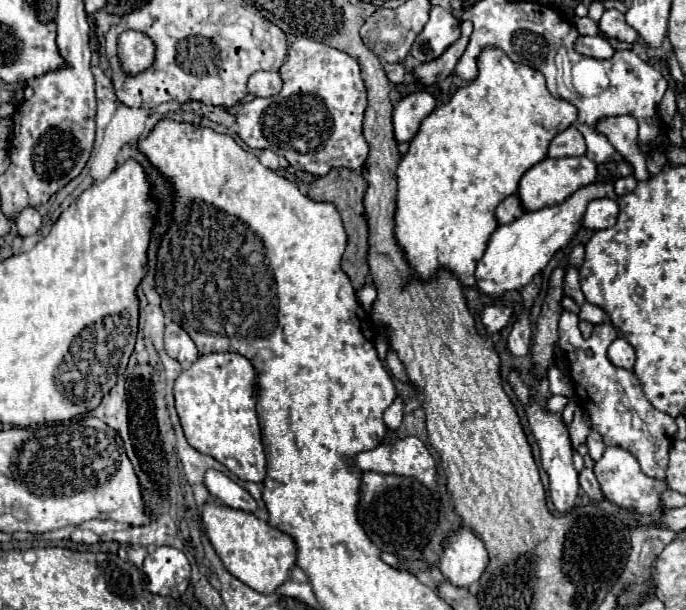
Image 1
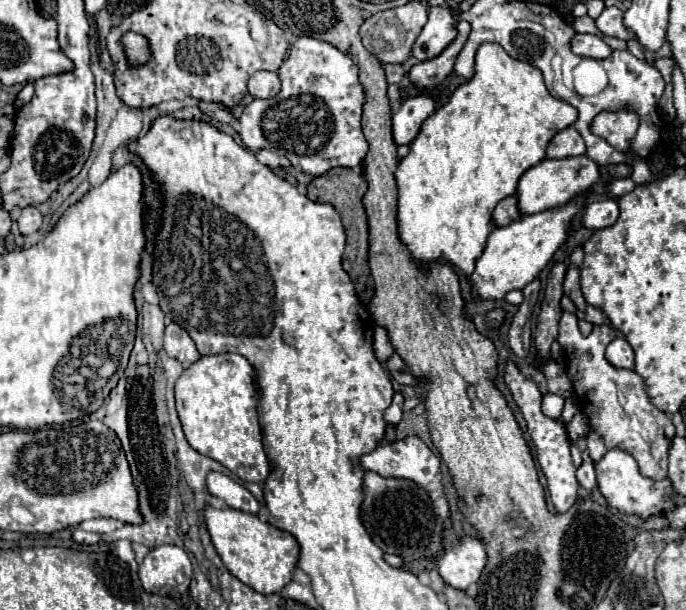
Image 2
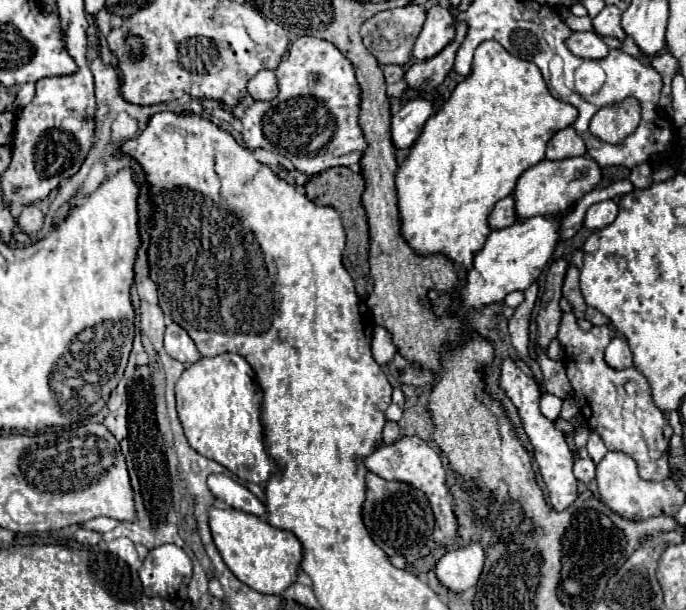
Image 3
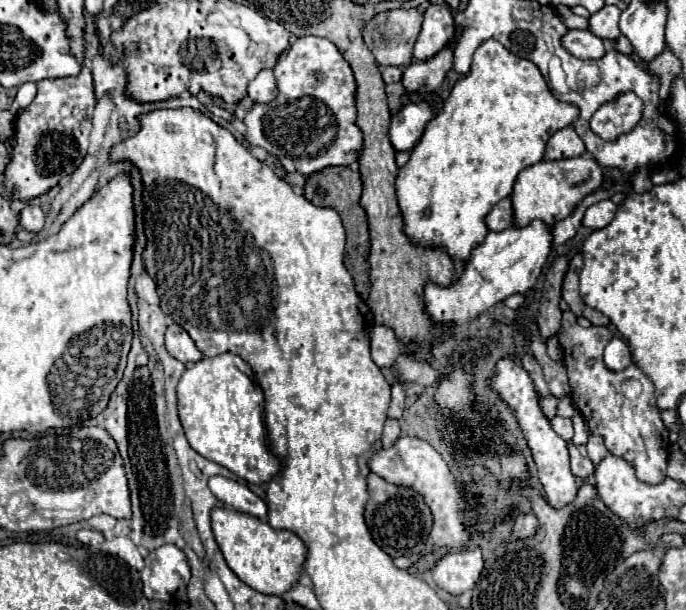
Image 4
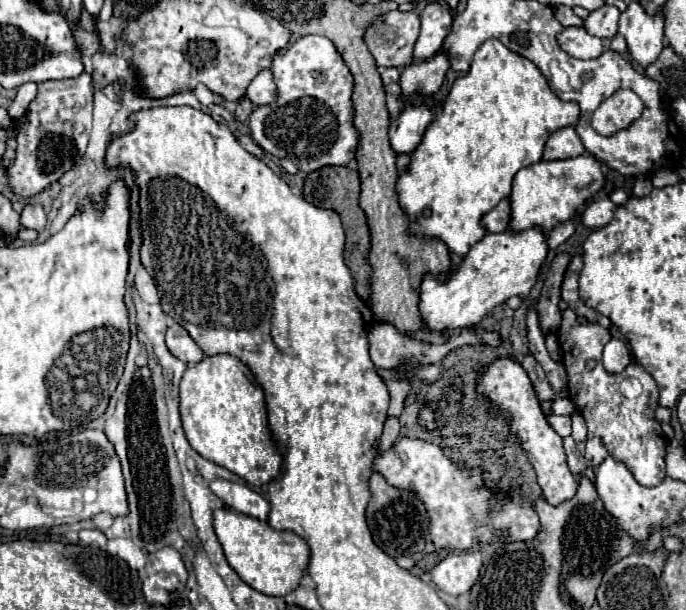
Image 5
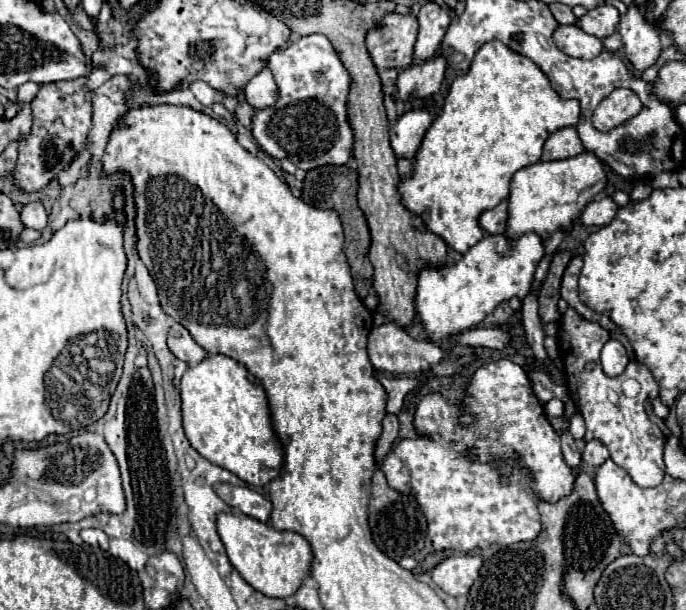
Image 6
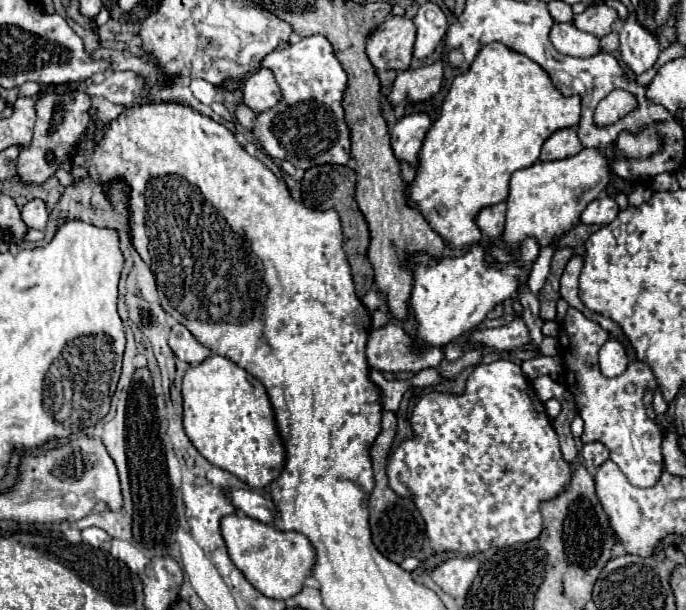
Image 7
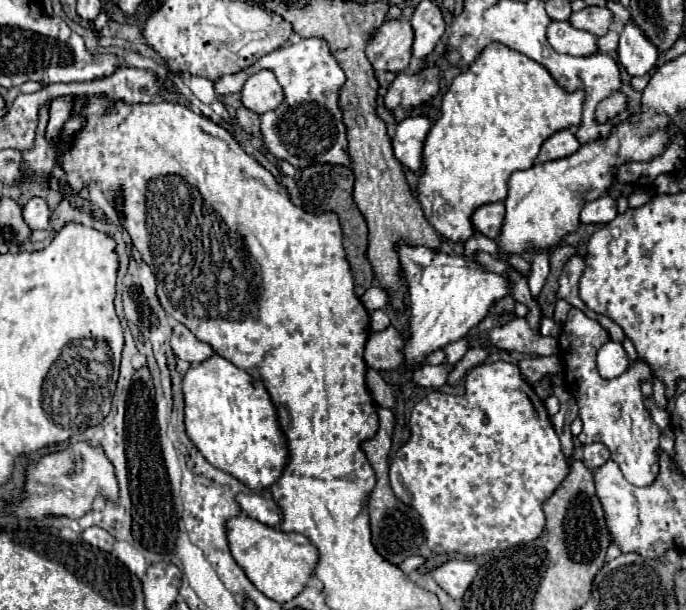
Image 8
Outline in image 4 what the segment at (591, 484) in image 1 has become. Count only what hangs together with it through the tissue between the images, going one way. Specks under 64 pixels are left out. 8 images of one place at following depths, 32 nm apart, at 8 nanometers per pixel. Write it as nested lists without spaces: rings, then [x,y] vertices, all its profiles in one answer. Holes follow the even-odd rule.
[[[568,440],[566,444],[568,444],[568,454],[570,454],[570,470],[572,470],[572,474],[582,476],[582,478],[590,476],[594,472],[592,462],[578,452],[578,448],[576,448],[576,444],[572,440]]]

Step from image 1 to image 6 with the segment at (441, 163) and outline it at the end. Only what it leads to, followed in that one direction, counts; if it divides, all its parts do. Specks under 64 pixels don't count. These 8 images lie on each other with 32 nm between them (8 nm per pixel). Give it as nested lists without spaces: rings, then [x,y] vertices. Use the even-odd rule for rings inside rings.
[[[492,40],[476,52],[470,70],[452,82],[444,100],[444,112],[432,122],[416,154],[416,174],[412,174],[412,178],[402,178],[400,182],[404,206],[410,212],[416,212],[448,246],[464,254],[472,244],[478,244],[484,238],[478,216],[508,198],[514,172],[538,162],[546,138],[560,128],[576,126],[578,120],[578,100],[562,100],[550,86],[548,76],[530,58]]]

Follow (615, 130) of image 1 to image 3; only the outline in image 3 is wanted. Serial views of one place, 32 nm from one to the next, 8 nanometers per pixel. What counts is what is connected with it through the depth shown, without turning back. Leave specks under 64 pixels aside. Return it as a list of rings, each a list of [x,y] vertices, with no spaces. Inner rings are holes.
[[[624,98],[618,104],[600,108],[590,120],[590,132],[604,142],[618,144],[624,136],[632,134],[640,122],[640,102]],[[640,164],[630,172],[630,182],[634,184],[636,190],[644,190],[652,184],[652,170],[648,164]]]

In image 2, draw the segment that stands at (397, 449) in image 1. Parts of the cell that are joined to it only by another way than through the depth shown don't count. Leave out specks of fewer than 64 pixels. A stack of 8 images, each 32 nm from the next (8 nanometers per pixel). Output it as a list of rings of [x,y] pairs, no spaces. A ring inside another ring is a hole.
[[[406,436],[402,440],[394,440],[392,444],[382,444],[378,446],[374,452],[366,454],[360,458],[362,466],[366,470],[372,470],[384,478],[406,478],[412,480],[416,486],[424,488],[432,500],[436,518],[440,518],[444,522],[444,530],[452,530],[452,522],[450,522],[450,506],[448,506],[448,498],[442,486],[442,468],[440,468],[440,458],[418,438],[418,436]]]

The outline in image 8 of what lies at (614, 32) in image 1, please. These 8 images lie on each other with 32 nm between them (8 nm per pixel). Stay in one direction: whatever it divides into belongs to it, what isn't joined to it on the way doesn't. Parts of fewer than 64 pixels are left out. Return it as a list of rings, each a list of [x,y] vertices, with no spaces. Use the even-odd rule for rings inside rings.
[[[586,6],[580,12],[572,12],[568,22],[578,28],[578,30],[586,30],[594,36],[604,36],[610,28],[612,22],[612,12],[608,8],[598,8],[598,6]]]

